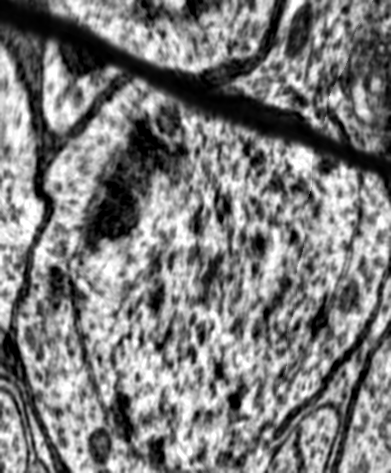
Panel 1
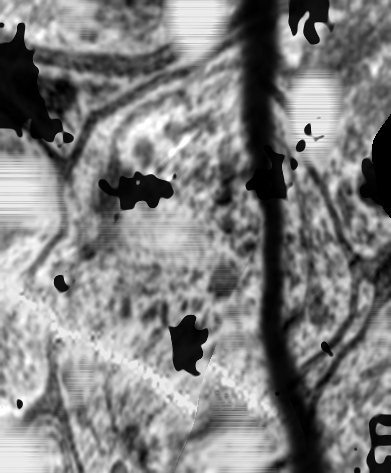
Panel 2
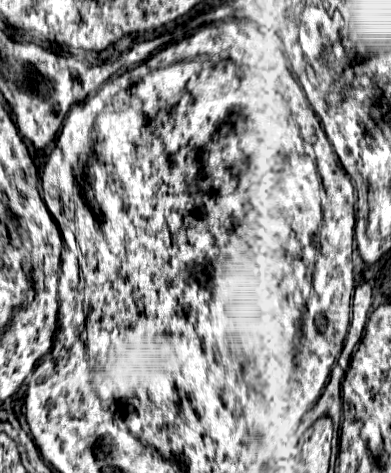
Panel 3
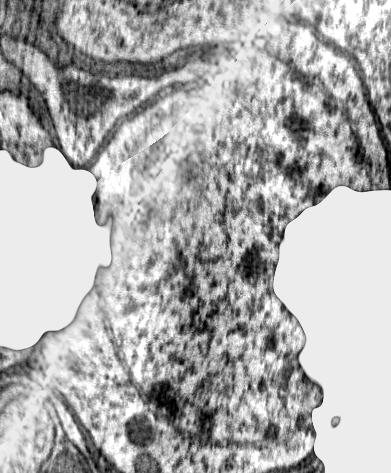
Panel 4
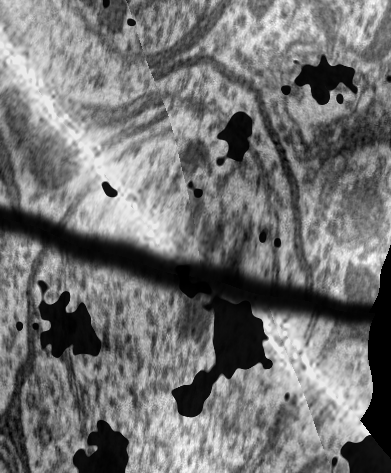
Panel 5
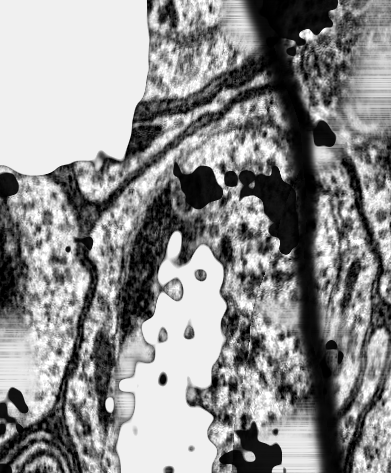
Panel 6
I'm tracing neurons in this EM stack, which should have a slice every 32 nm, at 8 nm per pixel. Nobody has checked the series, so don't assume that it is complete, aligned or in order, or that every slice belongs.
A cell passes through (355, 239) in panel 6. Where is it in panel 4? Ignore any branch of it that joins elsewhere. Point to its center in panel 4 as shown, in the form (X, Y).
(248, 159)

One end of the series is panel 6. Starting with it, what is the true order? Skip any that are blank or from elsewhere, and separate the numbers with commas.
6, 1, 4, 2, 5, 3

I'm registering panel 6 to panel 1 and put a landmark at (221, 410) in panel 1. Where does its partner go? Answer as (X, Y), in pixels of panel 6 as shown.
(296, 411)

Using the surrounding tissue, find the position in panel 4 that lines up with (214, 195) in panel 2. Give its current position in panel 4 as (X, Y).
(250, 172)

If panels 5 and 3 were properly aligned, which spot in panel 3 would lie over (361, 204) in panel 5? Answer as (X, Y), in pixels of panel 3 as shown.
(381, 120)

